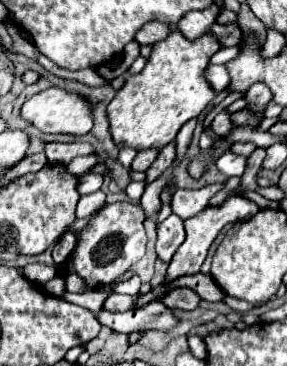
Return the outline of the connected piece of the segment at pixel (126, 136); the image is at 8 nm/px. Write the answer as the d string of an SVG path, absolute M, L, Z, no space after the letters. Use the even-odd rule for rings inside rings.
M177 27L171 29L167 39L155 43L143 71L129 75L125 85L107 105L109 131L115 145L119 149L131 147L143 151L161 149L173 141L181 125L197 117L215 97L215 91L211 91L211 85L203 77L209 57L215 51L219 51L215 37L205 33L203 37L189 41L177 31Z

